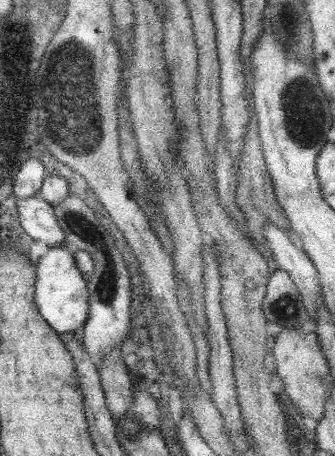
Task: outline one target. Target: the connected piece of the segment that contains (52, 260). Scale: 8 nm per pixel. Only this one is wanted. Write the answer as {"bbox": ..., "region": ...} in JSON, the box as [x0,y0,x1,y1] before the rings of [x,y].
{"bbox":[33,245,88,334],"region":[[[64,245],[53,246],[33,261],[35,281],[33,302],[42,320],[58,334],[83,326],[88,312],[87,279],[76,266],[73,253]]]}

